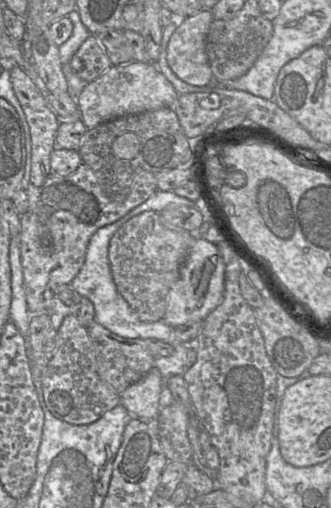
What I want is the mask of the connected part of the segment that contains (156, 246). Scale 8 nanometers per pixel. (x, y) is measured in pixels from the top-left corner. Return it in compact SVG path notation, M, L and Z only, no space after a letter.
M146 211L129 219L111 238L108 258L114 283L119 294L126 300L140 321L152 323L163 320L168 292L177 280L195 238L196 233L166 227L161 222L160 213L155 211Z

